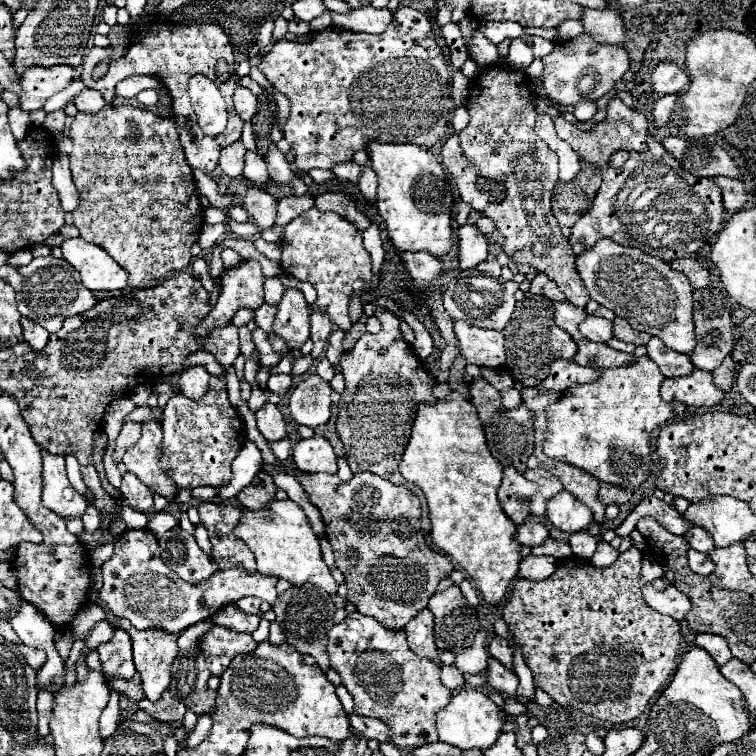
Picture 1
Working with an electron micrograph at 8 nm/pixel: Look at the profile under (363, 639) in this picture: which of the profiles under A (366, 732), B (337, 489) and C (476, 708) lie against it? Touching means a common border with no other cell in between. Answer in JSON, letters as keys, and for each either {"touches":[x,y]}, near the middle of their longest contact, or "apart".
{"A":{"touches":[377,719]},"B":{"touches":[377,621]},"C":{"touches":[435,717]}}

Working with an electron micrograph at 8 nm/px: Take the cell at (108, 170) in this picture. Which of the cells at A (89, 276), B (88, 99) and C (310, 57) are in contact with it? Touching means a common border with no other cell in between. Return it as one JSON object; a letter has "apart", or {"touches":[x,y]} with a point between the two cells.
{"A":{"touches":[109,255]},"B":{"touches":[91,112]},"C":"apart"}

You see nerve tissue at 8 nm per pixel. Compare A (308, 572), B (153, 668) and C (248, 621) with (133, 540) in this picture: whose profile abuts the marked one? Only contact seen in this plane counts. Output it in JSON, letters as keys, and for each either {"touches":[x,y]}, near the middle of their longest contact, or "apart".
{"A":{"touches":[268,575]},"B":{"touches":[155,627]},"C":{"touches":[222,607]}}

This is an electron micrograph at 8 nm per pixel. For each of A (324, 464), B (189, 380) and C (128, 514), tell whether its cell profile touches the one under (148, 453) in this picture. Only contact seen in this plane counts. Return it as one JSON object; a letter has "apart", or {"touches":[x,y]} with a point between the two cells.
{"A":"apart","B":"apart","C":"apart"}

